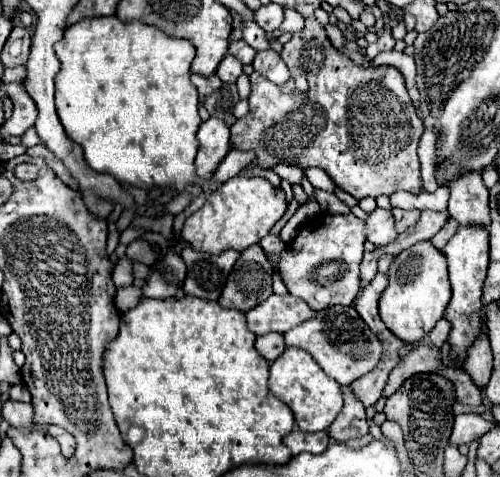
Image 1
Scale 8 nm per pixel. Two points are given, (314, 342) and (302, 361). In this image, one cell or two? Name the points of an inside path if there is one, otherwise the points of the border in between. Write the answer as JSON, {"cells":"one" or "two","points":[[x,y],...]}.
{"cells":"two","points":[[287,347],[302,348],[302,350],[308,352],[320,365],[320,368],[341,385]]}

